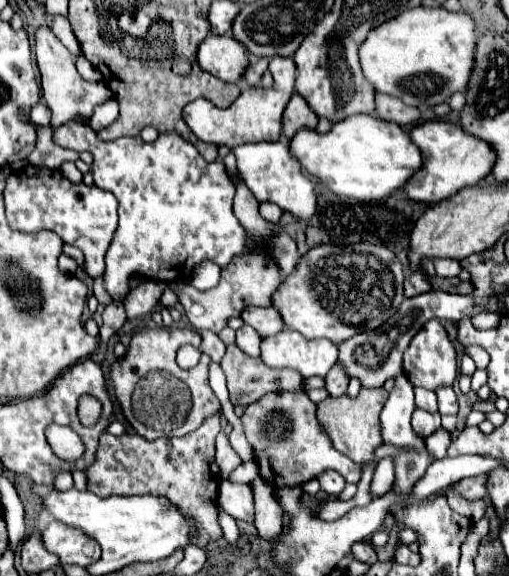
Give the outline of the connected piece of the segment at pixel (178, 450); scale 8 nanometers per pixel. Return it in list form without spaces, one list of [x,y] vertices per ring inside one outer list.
[[[220,416],[208,418],[198,430],[182,438],[158,438],[148,442],[138,434],[112,436],[104,432],[100,436],[96,462],[86,470],[88,490],[100,498],[108,496],[144,496],[156,494],[168,498],[188,518],[196,518],[200,534],[196,534],[194,546],[206,548],[210,542],[222,538],[218,524],[218,480],[220,472],[214,462],[214,440],[220,432]]]

